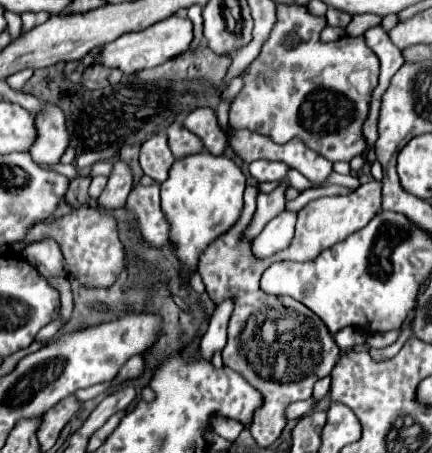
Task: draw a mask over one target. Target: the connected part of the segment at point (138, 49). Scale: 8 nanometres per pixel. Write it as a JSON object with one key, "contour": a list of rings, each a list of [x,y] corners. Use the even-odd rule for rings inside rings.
{"contour":[[[171,16],[171,18],[165,18],[163,22],[157,22],[155,26],[149,26],[147,30],[139,30],[135,34],[123,34],[119,42],[111,42],[111,46],[103,48],[97,62],[115,66],[123,74],[135,74],[135,72],[165,64],[175,56],[181,56],[183,52],[189,50],[191,42],[193,42],[193,22],[189,18]]]}

